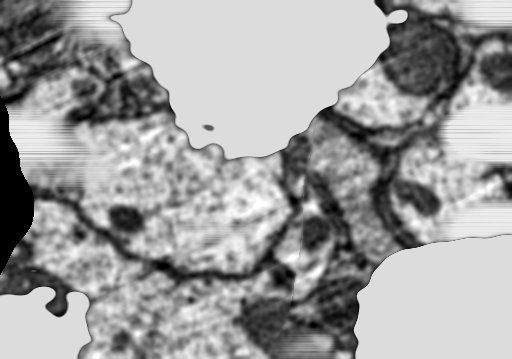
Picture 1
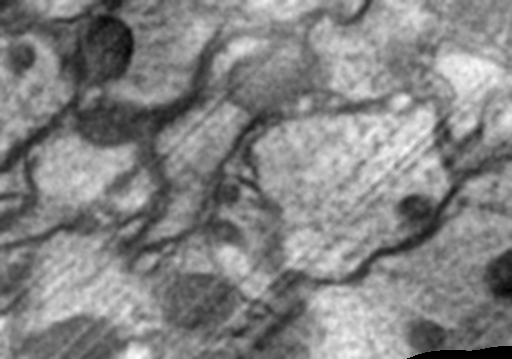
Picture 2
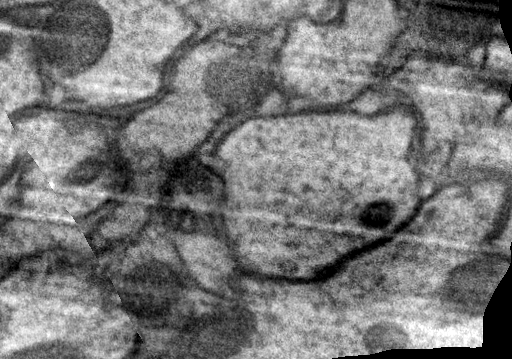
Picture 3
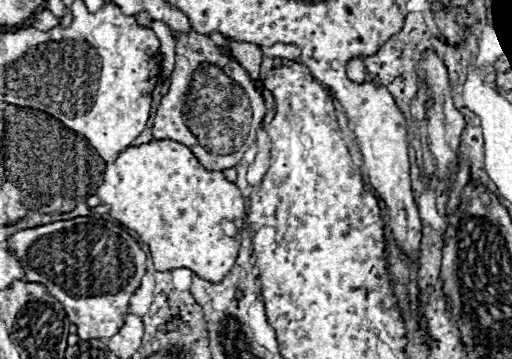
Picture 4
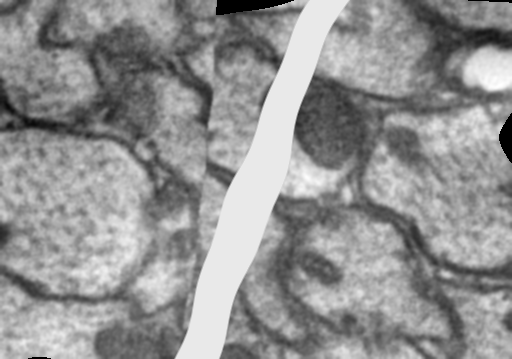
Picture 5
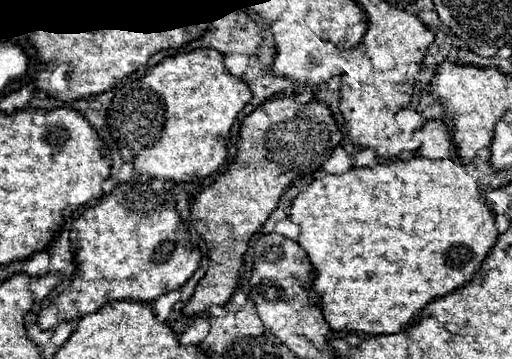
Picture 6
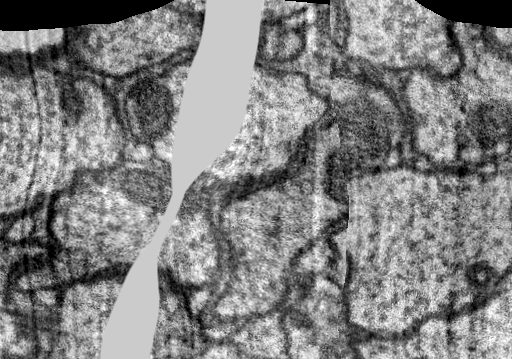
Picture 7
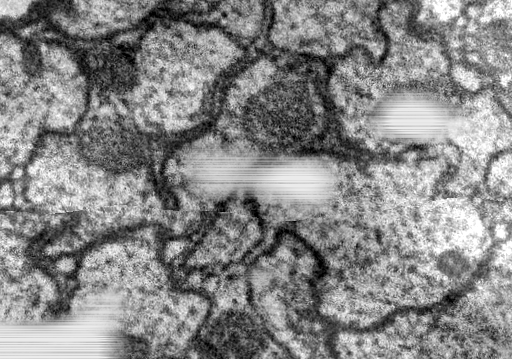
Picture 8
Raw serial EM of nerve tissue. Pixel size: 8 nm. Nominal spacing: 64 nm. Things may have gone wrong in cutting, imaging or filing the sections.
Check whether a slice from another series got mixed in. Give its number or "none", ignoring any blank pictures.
4

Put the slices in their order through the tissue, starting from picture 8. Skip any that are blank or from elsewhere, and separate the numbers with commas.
8, 7, 2, 6, 3, 5, 1

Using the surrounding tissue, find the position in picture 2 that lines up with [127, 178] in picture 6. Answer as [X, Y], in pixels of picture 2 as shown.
[86, 108]

